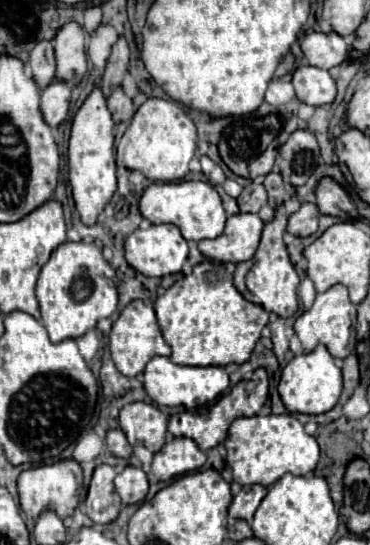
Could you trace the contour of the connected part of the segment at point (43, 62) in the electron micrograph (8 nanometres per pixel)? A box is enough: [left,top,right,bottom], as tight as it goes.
[28,41,56,89]

